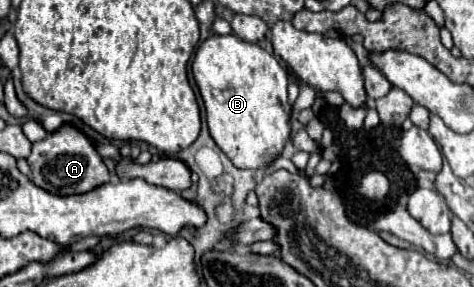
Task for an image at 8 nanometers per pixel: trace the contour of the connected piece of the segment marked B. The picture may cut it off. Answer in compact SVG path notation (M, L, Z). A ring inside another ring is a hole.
M210 35L194 53L192 75L204 101L210 135L238 169L262 169L280 157L290 139L290 105L286 97L288 75L274 55L236 35Z

